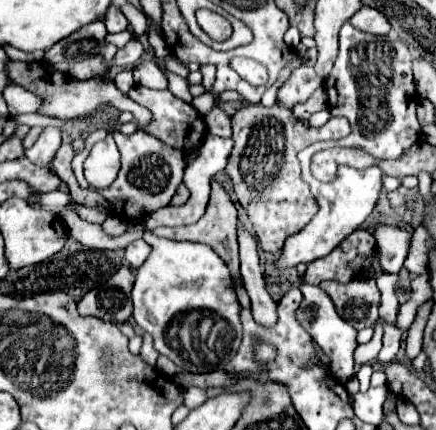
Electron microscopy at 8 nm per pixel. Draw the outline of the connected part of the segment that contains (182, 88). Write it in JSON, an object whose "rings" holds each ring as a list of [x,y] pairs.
{"rings":[[[159,64],[159,68],[167,75],[169,90],[171,90],[177,98],[181,98],[183,102],[191,102],[193,98],[191,98],[191,94],[189,94],[189,84],[187,84],[187,80],[185,80],[185,78],[179,78],[179,76],[173,74],[173,72],[169,72],[161,64]]]}

